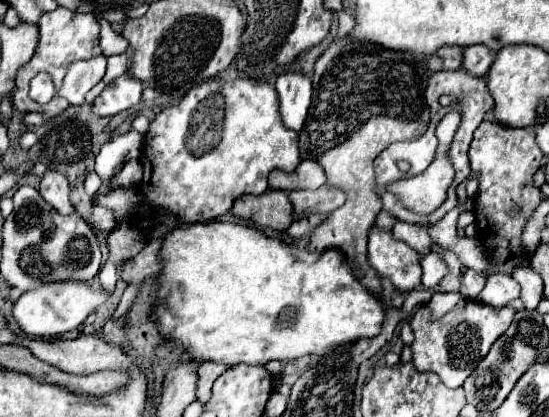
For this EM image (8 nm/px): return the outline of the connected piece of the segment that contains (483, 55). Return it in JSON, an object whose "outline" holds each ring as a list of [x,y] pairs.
{"outline":[[[470,45],[464,49],[464,67],[476,75],[484,77],[494,63],[494,53],[486,45]]]}

